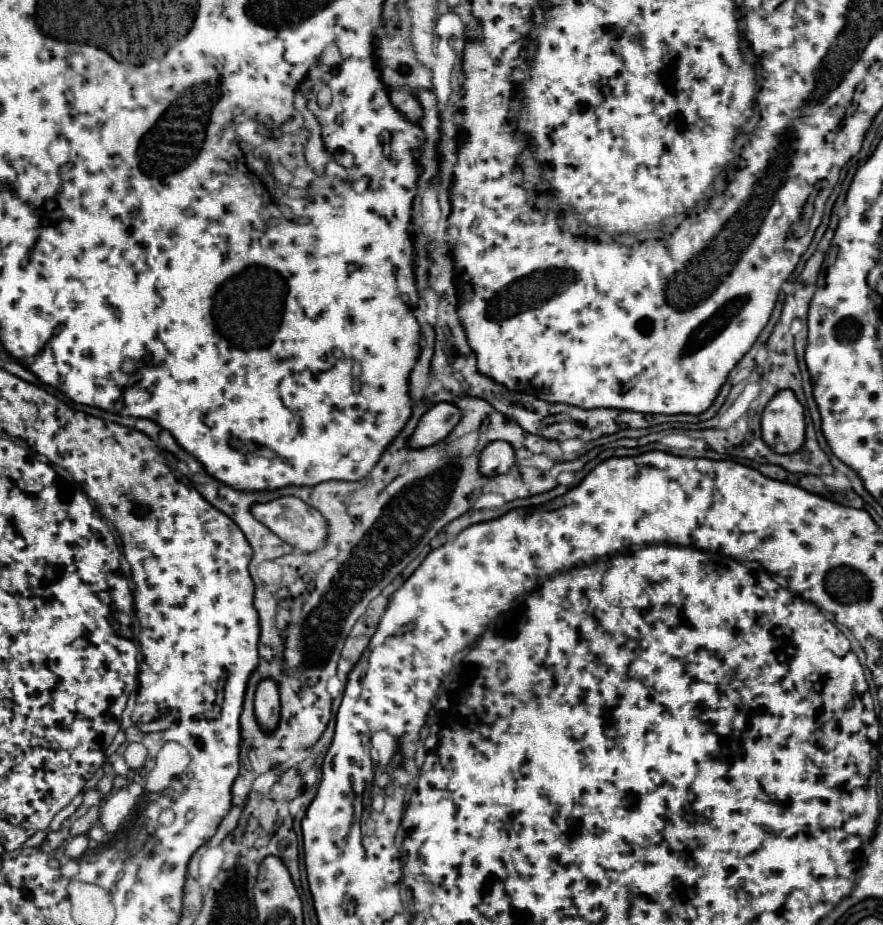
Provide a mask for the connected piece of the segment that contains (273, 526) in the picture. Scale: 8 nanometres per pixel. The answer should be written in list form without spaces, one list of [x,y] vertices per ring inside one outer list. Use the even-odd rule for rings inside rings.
[[[281,496],[267,504],[255,504],[251,512],[253,516],[257,516],[257,520],[261,520],[269,530],[273,530],[281,540],[285,540],[299,552],[307,552],[307,554],[315,552],[327,540],[327,520],[323,518],[323,514],[311,508],[309,504],[305,504],[303,500],[297,500],[295,496]]]

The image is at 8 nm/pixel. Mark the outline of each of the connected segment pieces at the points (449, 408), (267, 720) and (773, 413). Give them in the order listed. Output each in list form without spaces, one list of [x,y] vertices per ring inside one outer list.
[[[447,402],[433,404],[419,420],[415,432],[407,440],[407,446],[413,450],[419,450],[419,448],[429,448],[443,442],[447,434],[455,428],[459,418],[461,418],[461,410],[453,408],[453,404],[447,404]]]
[[[261,680],[255,692],[255,716],[263,732],[273,732],[279,726],[279,688],[273,680]]]
[[[781,390],[771,398],[761,416],[763,442],[777,454],[793,454],[805,442],[803,406],[791,390]]]

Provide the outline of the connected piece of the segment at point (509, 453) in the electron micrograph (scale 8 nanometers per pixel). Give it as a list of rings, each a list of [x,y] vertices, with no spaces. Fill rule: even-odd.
[[[505,442],[487,444],[487,448],[483,448],[479,454],[479,474],[487,478],[509,472],[513,464],[515,464],[513,448],[509,448],[509,444]]]

